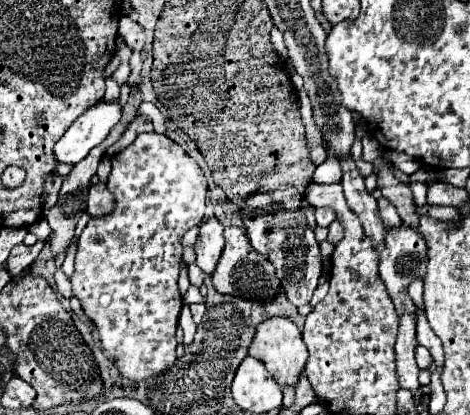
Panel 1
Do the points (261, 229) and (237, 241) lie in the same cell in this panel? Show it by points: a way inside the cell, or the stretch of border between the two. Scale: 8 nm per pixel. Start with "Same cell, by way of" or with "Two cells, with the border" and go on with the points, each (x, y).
Two cells, with the border (245, 229), (252, 247), (266, 257), (275, 267), (276, 275), (280, 280), (280, 291)

